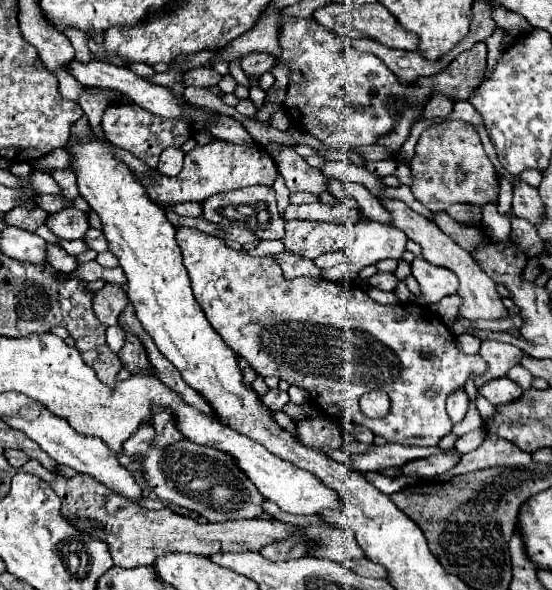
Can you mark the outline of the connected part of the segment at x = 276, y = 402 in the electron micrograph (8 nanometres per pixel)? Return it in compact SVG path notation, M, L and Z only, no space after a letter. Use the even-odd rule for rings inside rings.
M268 390L264 396L262 396L262 402L264 402L264 406L266 408L270 408L270 410L280 410L286 402L288 402L288 392L282 392L282 390Z

